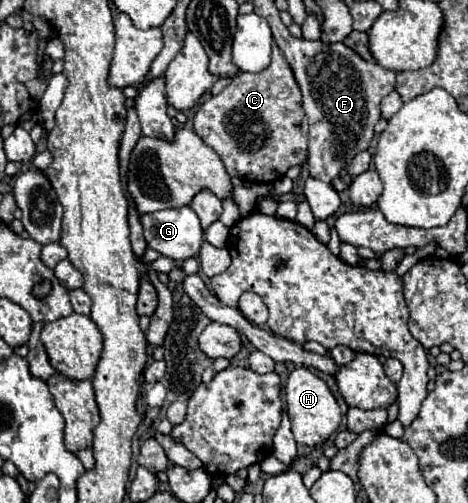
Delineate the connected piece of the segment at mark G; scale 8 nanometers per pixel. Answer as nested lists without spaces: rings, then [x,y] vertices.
[[[180,206],[180,208],[166,208],[150,214],[140,214],[142,230],[144,230],[144,240],[148,248],[156,250],[158,254],[174,260],[174,262],[184,262],[186,258],[194,258],[200,252],[200,246],[204,242],[204,230],[200,226],[200,218],[190,206]]]

